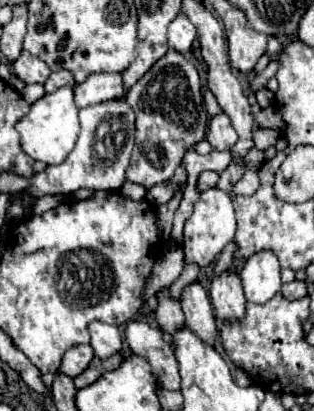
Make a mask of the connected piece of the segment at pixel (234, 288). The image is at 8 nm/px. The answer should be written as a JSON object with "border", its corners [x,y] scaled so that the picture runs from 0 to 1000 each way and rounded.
{"border":[[[739,659],[707,664],[675,679],[669,727],[688,757],[688,771],[713,786],[771,781],[783,762],[783,727],[771,708],[764,674]]]}

